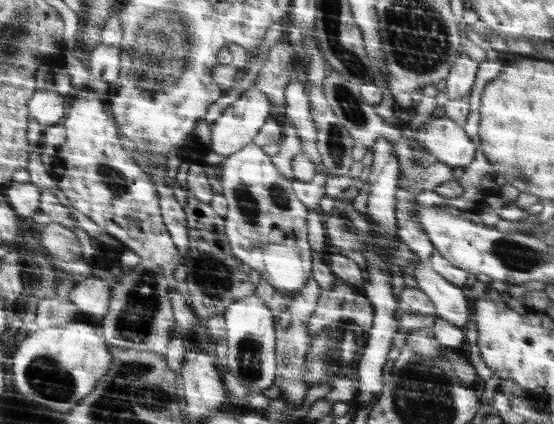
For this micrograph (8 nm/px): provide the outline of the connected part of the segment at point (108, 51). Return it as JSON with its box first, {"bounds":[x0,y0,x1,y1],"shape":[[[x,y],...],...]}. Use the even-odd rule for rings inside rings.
{"bounds":[90,44,124,84],"shape":[[[101,44],[90,54],[92,73],[103,81],[115,84],[121,78],[124,53],[119,46]]]}

